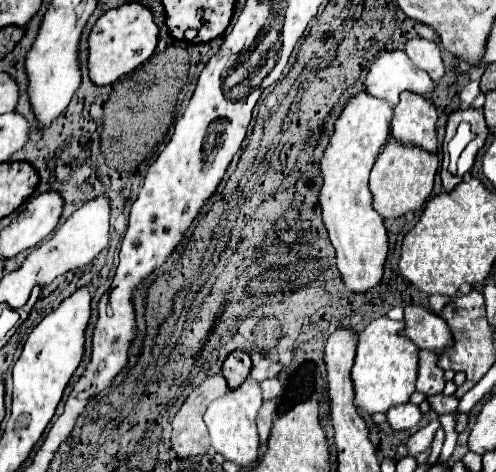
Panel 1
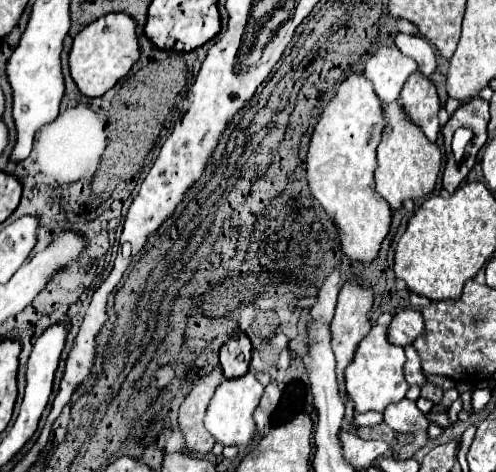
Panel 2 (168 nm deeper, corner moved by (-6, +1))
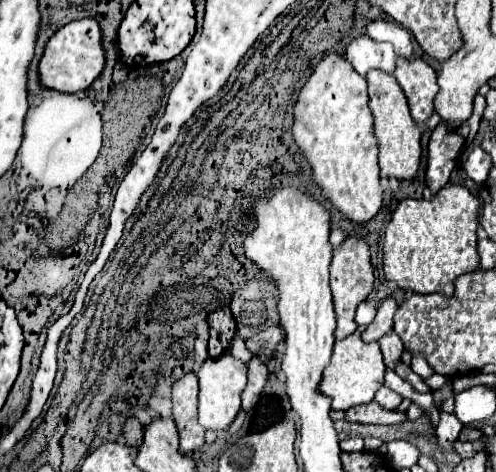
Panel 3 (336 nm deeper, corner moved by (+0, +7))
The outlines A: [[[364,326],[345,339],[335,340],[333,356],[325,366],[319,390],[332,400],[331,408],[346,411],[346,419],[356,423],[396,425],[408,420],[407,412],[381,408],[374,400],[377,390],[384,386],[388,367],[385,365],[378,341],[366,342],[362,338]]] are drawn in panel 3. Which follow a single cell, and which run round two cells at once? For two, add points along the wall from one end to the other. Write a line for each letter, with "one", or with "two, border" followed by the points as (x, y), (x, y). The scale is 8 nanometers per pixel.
A: two, border (374, 400), (358, 404), (346, 411)

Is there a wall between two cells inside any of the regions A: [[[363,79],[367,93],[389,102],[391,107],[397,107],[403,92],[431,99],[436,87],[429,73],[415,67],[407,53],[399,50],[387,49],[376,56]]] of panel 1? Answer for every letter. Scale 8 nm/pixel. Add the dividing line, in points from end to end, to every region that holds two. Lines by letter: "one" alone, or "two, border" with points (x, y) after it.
A: one

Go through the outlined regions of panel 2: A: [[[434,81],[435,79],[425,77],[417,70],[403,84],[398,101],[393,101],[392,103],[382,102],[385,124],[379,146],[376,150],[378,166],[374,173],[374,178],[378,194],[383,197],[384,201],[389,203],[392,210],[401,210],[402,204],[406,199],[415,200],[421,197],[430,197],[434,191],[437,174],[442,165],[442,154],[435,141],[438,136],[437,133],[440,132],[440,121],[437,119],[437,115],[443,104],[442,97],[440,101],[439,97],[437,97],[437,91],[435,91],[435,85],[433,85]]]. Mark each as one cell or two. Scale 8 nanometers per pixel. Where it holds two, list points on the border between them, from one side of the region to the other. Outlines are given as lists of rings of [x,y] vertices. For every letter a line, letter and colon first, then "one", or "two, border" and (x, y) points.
A: two, border (399, 100), (403, 111), (423, 134), (434, 142)

